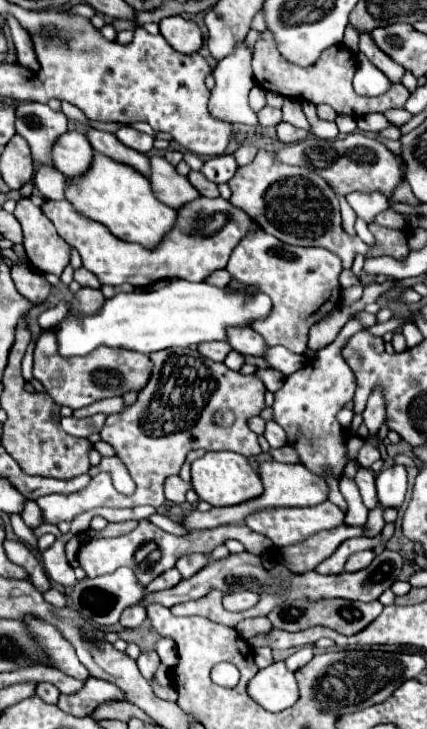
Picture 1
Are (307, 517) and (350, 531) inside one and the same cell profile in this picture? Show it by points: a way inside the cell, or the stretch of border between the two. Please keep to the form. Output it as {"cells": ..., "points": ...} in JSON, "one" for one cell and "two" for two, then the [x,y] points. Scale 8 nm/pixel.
{"cells":"two","points":[[278,553],[311,539],[314,534],[322,530],[330,530],[330,528],[336,528],[336,526],[344,523]]}

